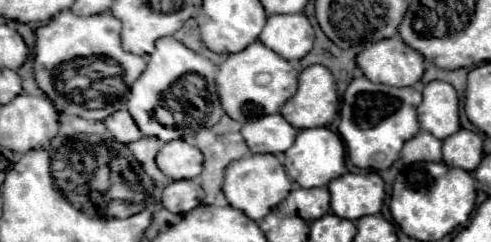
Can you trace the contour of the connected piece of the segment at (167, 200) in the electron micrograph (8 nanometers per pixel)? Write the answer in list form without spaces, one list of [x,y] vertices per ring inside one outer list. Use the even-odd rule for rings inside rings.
[[[172,181],[162,195],[162,205],[172,213],[186,213],[198,207],[204,199],[204,189],[194,181]]]

